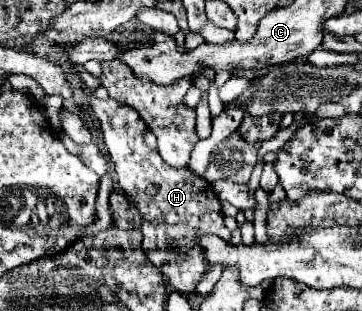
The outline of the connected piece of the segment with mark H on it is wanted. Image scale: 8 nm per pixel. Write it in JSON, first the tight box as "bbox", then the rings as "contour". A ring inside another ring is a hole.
{"bbox":[88,97,230,293],"contour":[[[90,97],[88,105],[92,117],[100,121],[104,143],[116,167],[118,185],[142,217],[144,243],[152,245],[144,247],[148,251],[148,259],[164,271],[164,275],[168,277],[174,289],[186,293],[194,291],[194,285],[198,283],[202,269],[194,265],[194,259],[188,261],[188,245],[182,239],[192,235],[194,229],[208,235],[218,235],[222,239],[230,239],[230,229],[226,229],[222,221],[222,207],[216,193],[212,191],[212,185],[208,185],[202,177],[194,175],[188,169],[168,167],[156,149],[144,145],[142,133],[146,125],[132,107],[122,105],[116,99],[96,99],[96,97]],[[144,171],[152,171],[152,179],[144,179]]]}

